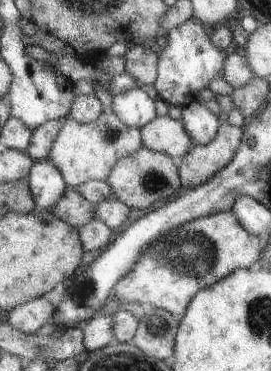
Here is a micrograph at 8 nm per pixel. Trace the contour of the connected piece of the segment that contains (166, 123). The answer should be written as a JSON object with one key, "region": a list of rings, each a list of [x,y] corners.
{"region":[[[169,115],[157,116],[141,129],[143,146],[178,160],[193,147],[189,133],[183,127],[181,120],[174,120]]]}

